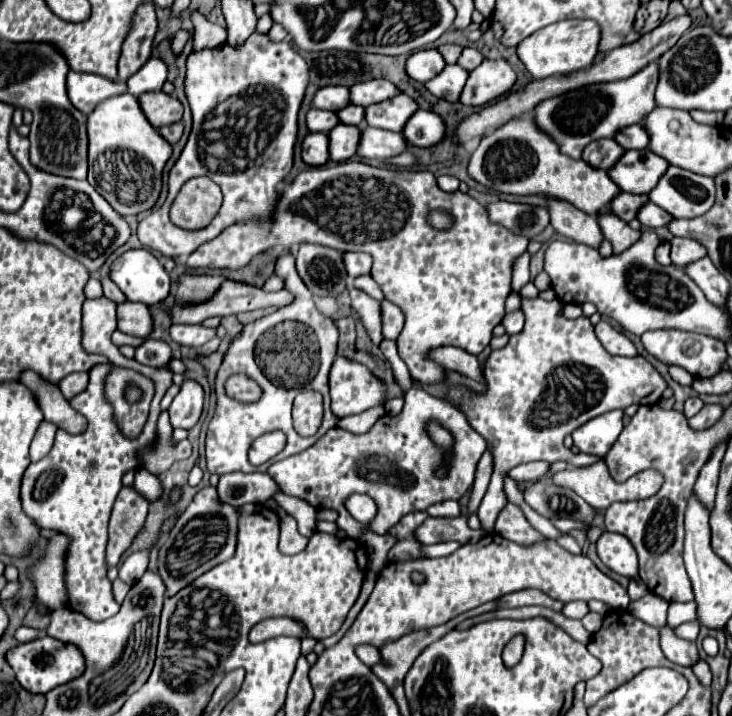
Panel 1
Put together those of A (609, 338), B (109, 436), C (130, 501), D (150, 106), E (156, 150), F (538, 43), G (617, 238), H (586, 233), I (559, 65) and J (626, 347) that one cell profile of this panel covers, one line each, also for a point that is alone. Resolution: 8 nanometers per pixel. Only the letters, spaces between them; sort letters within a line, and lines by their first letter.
A J
B
C
D
E
F I
G
H

